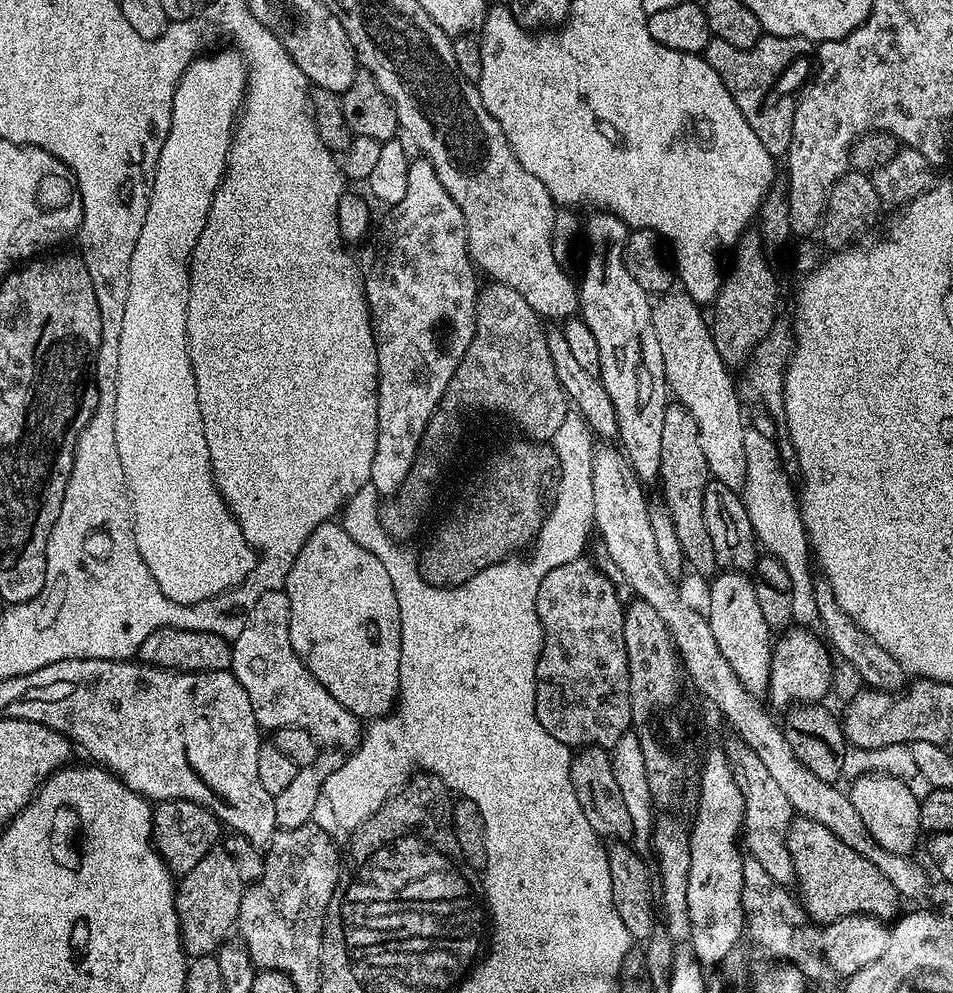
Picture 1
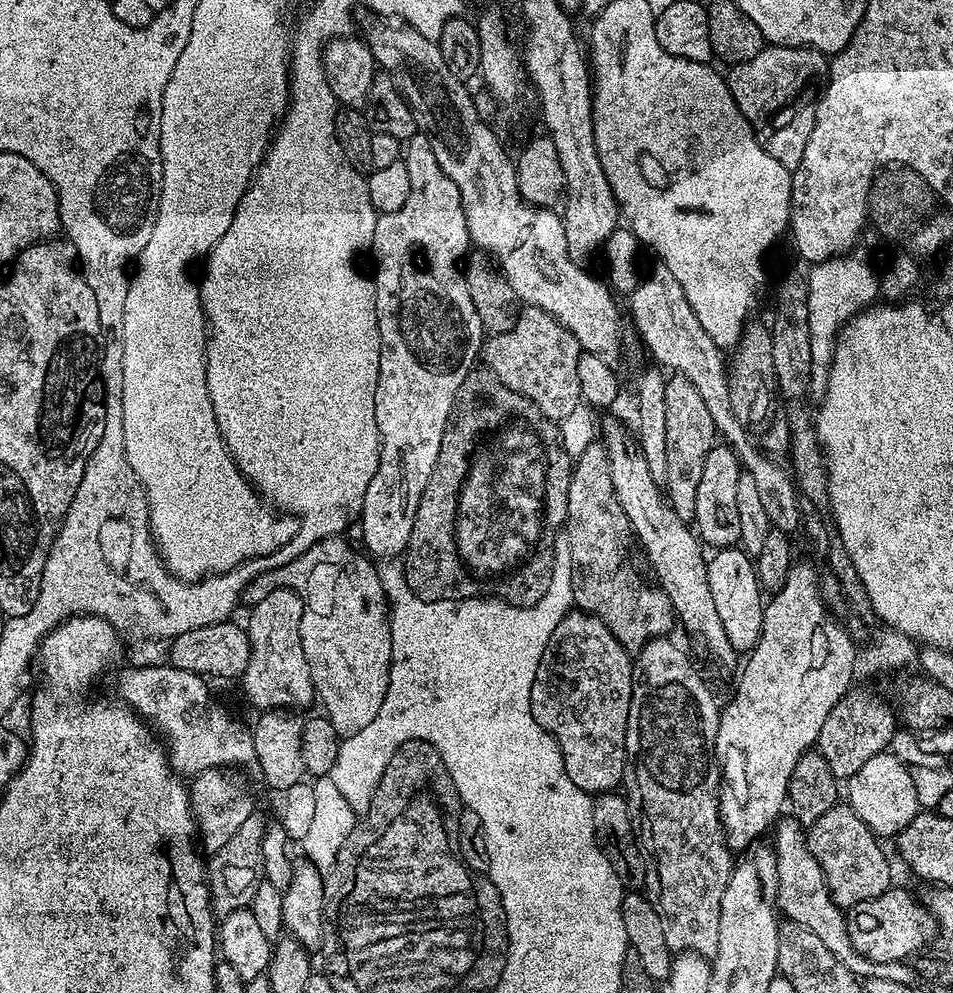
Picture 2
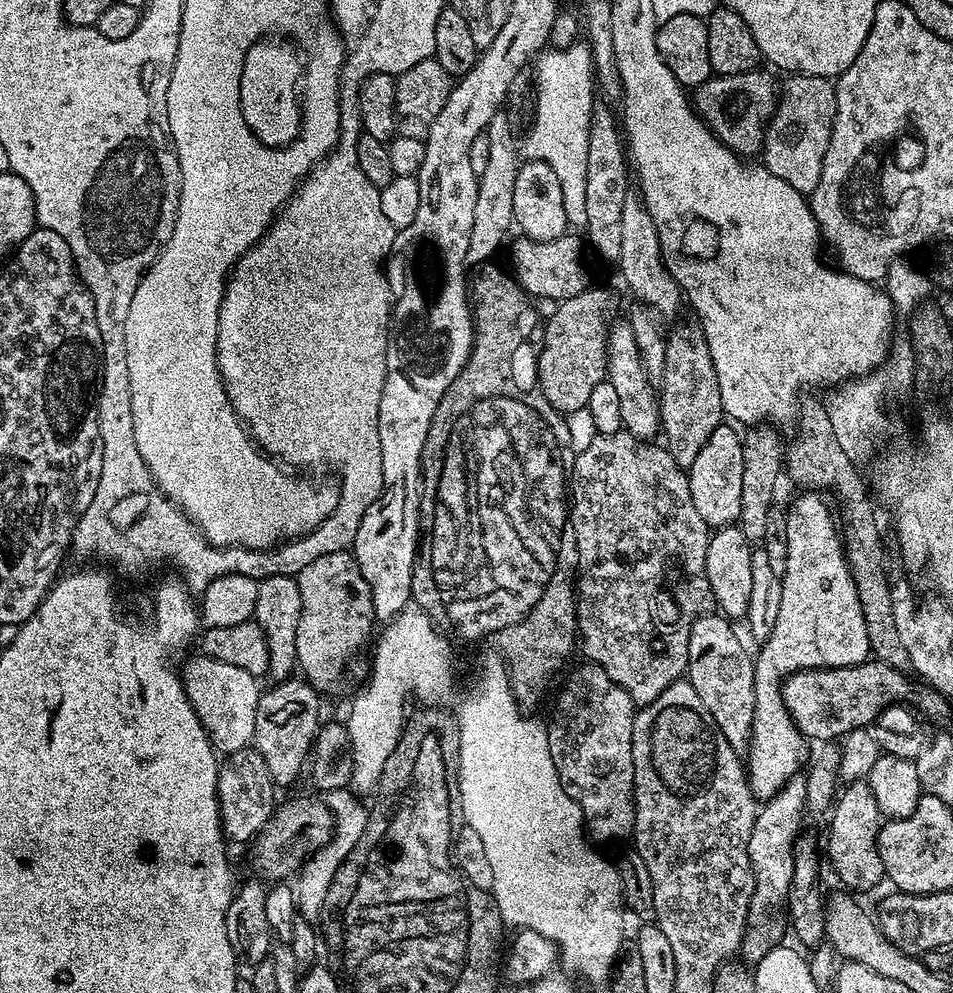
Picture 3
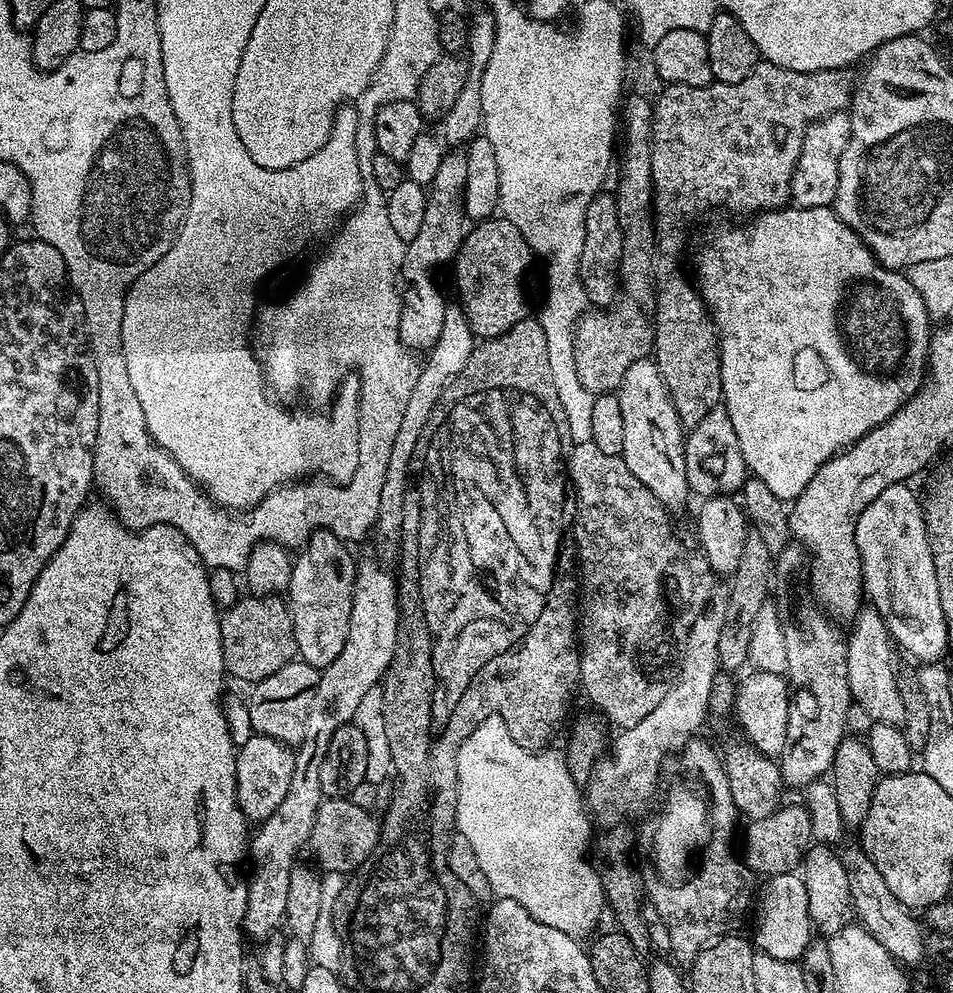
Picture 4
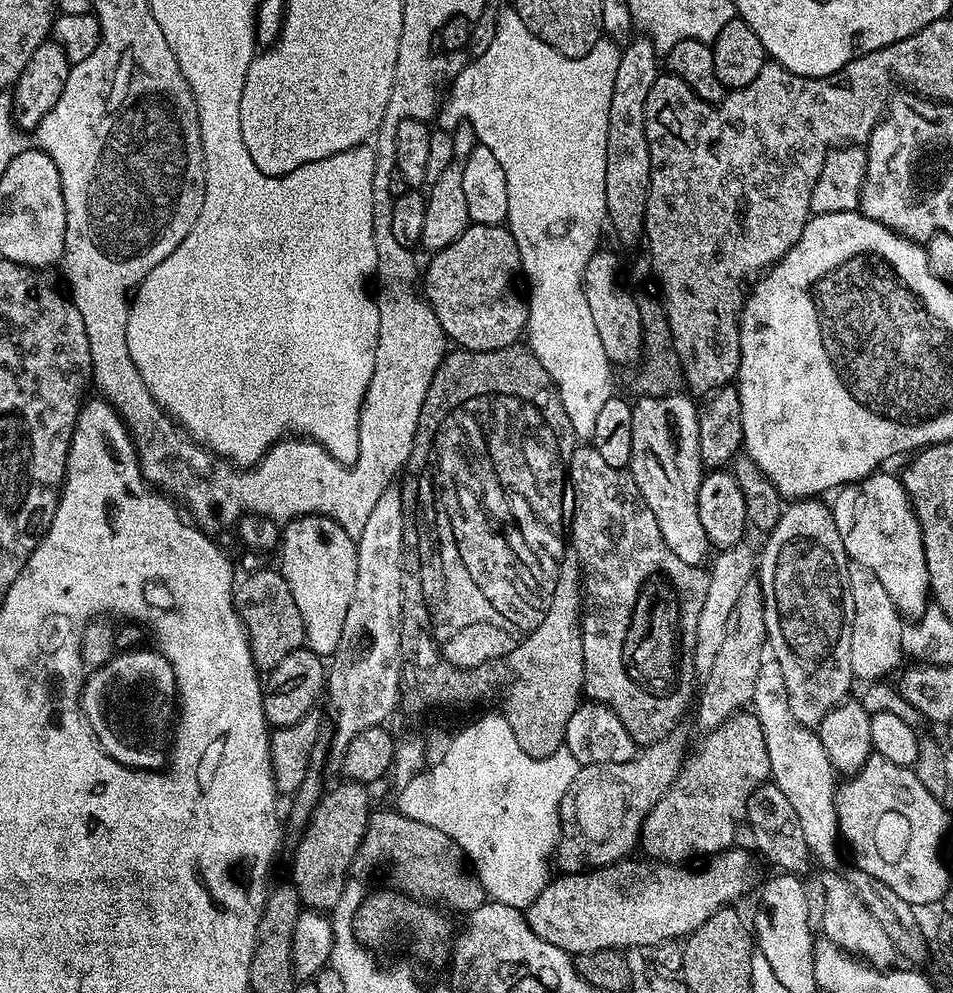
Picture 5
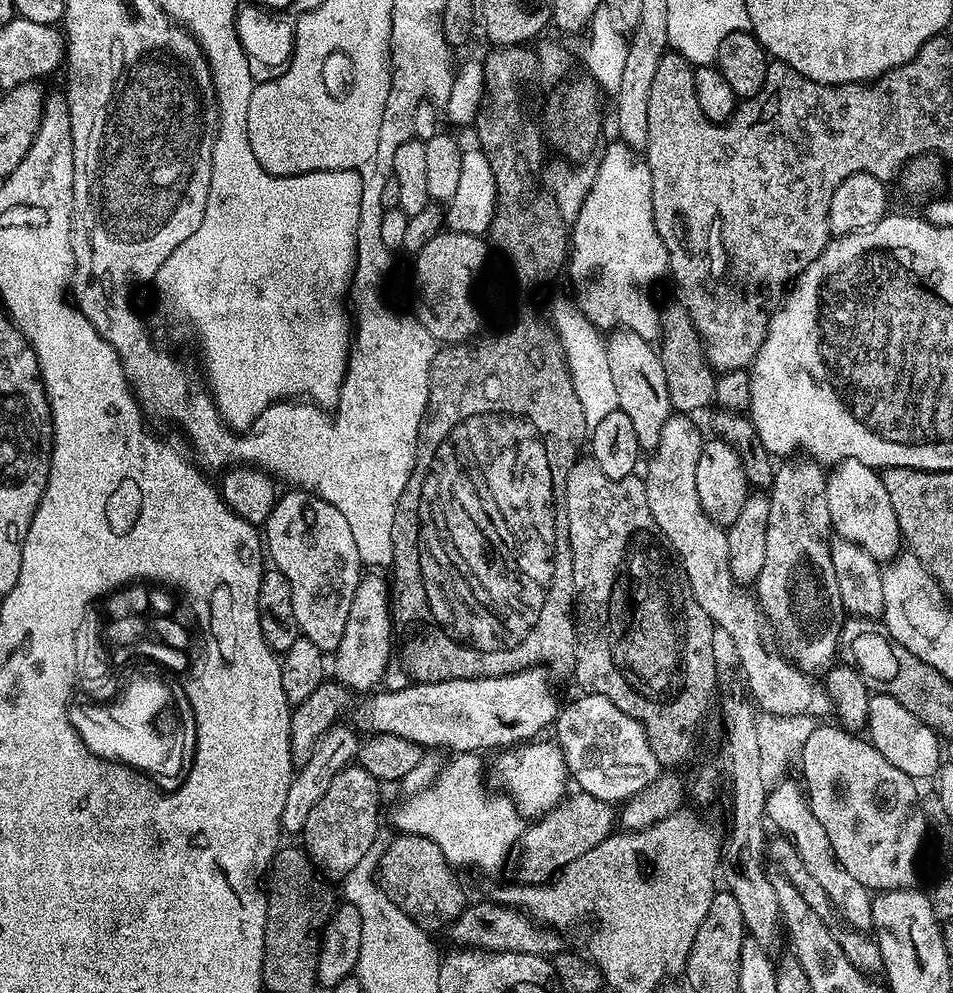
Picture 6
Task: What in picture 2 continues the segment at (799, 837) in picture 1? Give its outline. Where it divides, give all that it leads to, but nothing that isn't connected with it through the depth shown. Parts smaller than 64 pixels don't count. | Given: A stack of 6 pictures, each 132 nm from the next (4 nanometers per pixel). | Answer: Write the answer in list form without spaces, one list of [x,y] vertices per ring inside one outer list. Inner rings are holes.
[[[837,802],[830,810],[826,810],[826,814],[822,814],[822,818],[818,818],[818,822],[811,824],[806,835],[810,854],[814,854],[814,858],[818,858],[818,866],[822,866],[822,874],[826,874],[830,894],[840,908],[845,910],[853,908],[858,902],[878,898],[887,888],[893,887],[892,868],[888,865],[887,854],[880,849],[881,841],[876,833],[870,830],[870,826],[866,826],[866,822],[862,822],[862,818],[858,818],[858,814],[854,814],[854,810],[847,802]]]

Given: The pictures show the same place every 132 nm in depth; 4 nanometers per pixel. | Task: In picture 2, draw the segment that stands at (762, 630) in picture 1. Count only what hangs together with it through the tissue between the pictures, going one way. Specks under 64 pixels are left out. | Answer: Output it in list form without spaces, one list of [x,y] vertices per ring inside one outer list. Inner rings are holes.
[[[739,546],[719,549],[713,556],[716,557],[708,560],[710,598],[714,598],[714,607],[718,610],[722,630],[726,630],[726,638],[730,638],[730,646],[735,648],[737,653],[747,654],[762,634],[762,618],[766,603],[765,593],[756,576],[753,557]]]

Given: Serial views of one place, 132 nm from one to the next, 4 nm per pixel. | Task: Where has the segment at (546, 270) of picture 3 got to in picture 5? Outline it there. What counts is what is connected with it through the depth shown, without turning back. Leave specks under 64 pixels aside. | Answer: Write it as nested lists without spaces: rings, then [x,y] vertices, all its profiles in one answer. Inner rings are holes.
[[[471,223],[467,230],[465,230],[450,246],[442,249],[437,249],[433,253],[434,258],[431,260],[427,270],[425,267],[422,283],[424,282],[423,295],[433,310],[438,322],[440,322],[443,330],[446,333],[449,341],[454,341],[457,347],[470,352],[496,352],[498,349],[513,347],[520,337],[525,333],[528,324],[528,306],[525,299],[522,296],[518,296],[514,293],[512,288],[512,282],[514,280],[514,274],[517,275],[520,269],[520,255],[518,254],[518,244],[514,241],[514,236],[510,234],[508,228],[505,225],[499,224],[473,224]]]

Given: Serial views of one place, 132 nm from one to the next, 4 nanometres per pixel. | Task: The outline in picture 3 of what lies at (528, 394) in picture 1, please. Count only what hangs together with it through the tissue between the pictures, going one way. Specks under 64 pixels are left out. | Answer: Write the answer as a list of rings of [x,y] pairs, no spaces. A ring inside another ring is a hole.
[[[592,286],[580,296],[557,303],[555,308],[556,313],[549,320],[547,318],[543,325],[544,346],[534,365],[534,372],[540,379],[538,385],[540,395],[546,398],[546,402],[550,402],[550,406],[555,408],[557,413],[567,414],[587,408],[594,386],[598,386],[606,379],[610,324],[609,321],[604,321],[604,315],[612,308],[612,296],[606,289]]]

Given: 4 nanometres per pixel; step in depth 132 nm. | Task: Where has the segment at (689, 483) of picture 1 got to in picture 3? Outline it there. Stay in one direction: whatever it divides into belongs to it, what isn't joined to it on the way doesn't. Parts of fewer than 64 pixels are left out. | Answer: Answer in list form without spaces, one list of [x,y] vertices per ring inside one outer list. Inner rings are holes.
[[[699,323],[680,324],[666,336],[666,370],[658,381],[660,423],[666,451],[678,466],[687,470],[706,446],[706,438],[725,419],[718,374],[710,358],[708,343]]]

